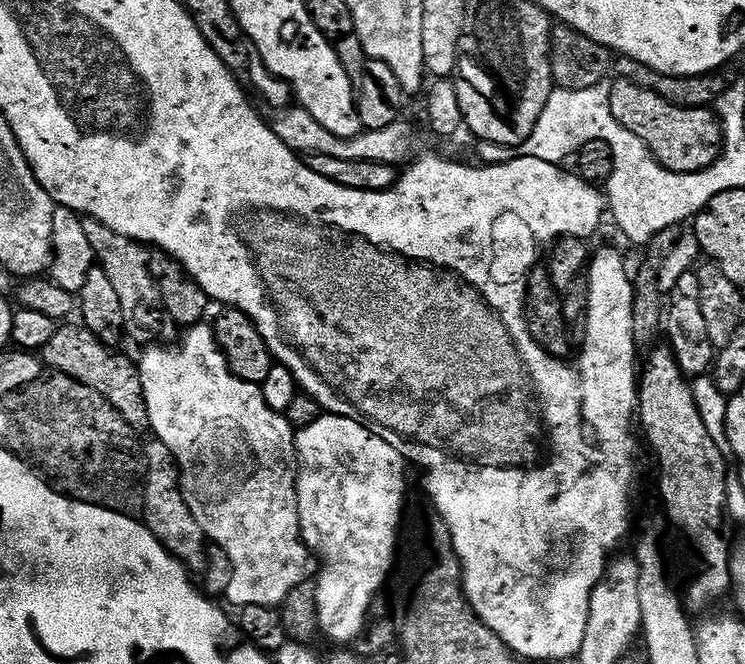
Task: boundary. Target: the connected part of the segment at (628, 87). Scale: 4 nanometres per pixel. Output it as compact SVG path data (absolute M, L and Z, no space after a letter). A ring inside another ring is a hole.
M617 79L610 87L610 114L634 138L642 138L652 156L668 172L701 172L720 159L724 134L712 108L679 108L634 82Z

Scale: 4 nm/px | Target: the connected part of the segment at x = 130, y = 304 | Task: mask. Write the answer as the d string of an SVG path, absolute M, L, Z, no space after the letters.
M85 219L84 229L86 238L90 238L93 257L98 261L98 266L106 270L118 298L122 298L122 314L127 335L131 339L133 336L136 340L144 340L148 332L153 332L156 336L164 336L168 331L173 331L174 325L162 302L159 283L148 269L149 249L136 240L110 230L110 226L104 226L97 220Z

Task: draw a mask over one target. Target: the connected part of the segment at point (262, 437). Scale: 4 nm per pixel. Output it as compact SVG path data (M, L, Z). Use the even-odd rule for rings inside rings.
M201 322L193 324L187 329L184 336L184 345L180 353L167 352L164 348L148 348L144 357L139 357L138 367L142 378L142 390L146 394L146 410L148 411L148 428L151 435L161 440L166 446L170 446L170 454L174 454L176 464L180 468L180 488L184 491L186 506L190 506L190 514L202 526L205 537L213 545L226 550L233 563L233 582L229 586L226 600L235 606L245 604L257 604L258 606L270 606L271 608L283 605L284 600L295 587L305 581L308 568L308 556L310 549L300 534L300 503L296 493L298 479L298 457L296 455L296 432L283 412L276 412L267 405L263 397L263 390L259 384L251 384L249 380L243 380L233 372L228 365L227 358L216 340L216 330L211 323Z

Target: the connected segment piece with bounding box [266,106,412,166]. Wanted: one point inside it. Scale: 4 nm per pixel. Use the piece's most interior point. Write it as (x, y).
(303, 134)

